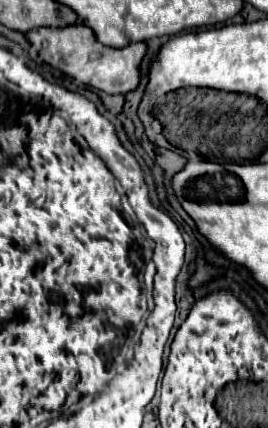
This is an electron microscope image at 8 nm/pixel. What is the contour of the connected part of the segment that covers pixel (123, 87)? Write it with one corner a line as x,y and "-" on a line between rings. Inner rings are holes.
40,26
38,30
28,30
26,34
28,44
36,50
42,64
48,64
60,70
64,76
74,78
90,88
102,90
106,94
126,94
134,90
140,82
140,60
146,52
144,42
136,42
124,48
110,48
96,40
94,32
88,26
64,26
64,28
50,28

